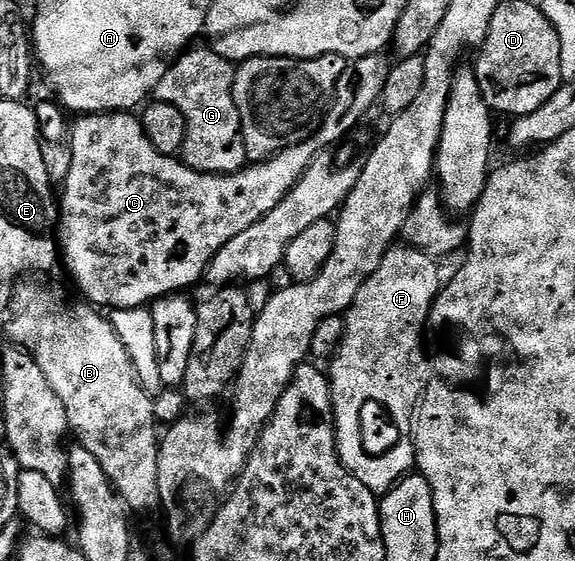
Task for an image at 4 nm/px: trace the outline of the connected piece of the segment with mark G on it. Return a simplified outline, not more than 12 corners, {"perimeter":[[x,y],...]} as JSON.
{"perimeter":[[192,45],[154,95],[186,119],[182,162],[235,175],[249,162],[233,64]]}

